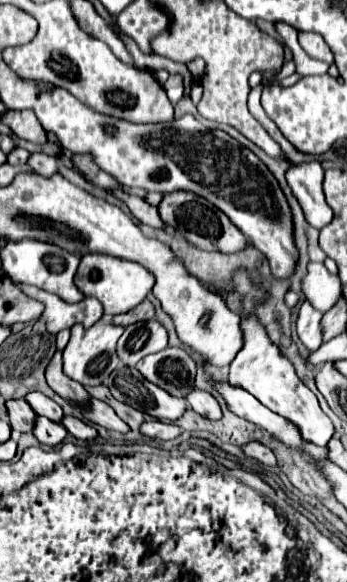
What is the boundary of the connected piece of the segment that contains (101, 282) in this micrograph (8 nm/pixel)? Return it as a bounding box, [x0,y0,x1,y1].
[74,253,154,319]

